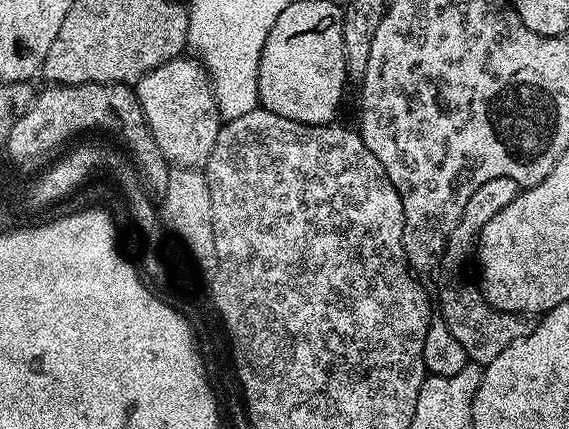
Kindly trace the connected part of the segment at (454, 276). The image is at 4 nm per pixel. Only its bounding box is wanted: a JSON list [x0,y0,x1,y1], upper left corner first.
[437,178,533,366]

